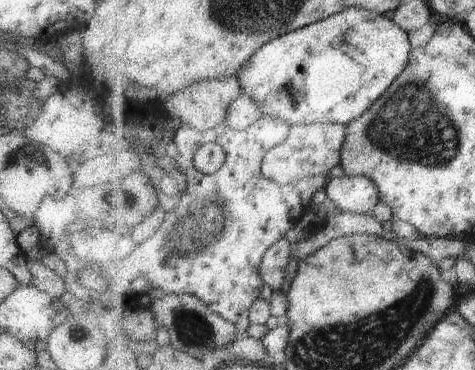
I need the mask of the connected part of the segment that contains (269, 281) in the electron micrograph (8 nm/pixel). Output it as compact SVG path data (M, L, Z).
M279 240L279 243L273 244L267 255L263 258L262 263L262 280L263 284L267 284L272 292L280 292L285 282L285 272L287 272L287 264L291 259L291 246L287 240Z

